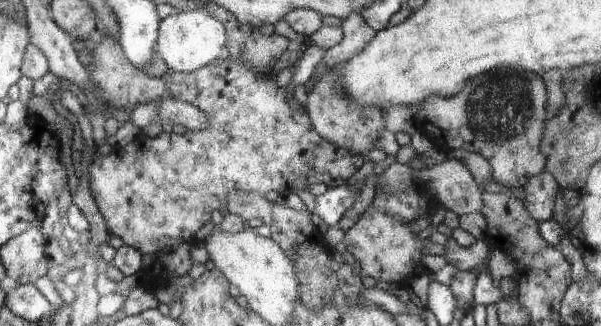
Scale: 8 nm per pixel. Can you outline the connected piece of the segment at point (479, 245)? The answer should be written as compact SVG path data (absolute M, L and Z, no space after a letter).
M450 237L444 244L445 253L442 255L450 264L459 271L485 270L490 258L490 250L484 239L476 240L469 247L458 245L456 240Z

